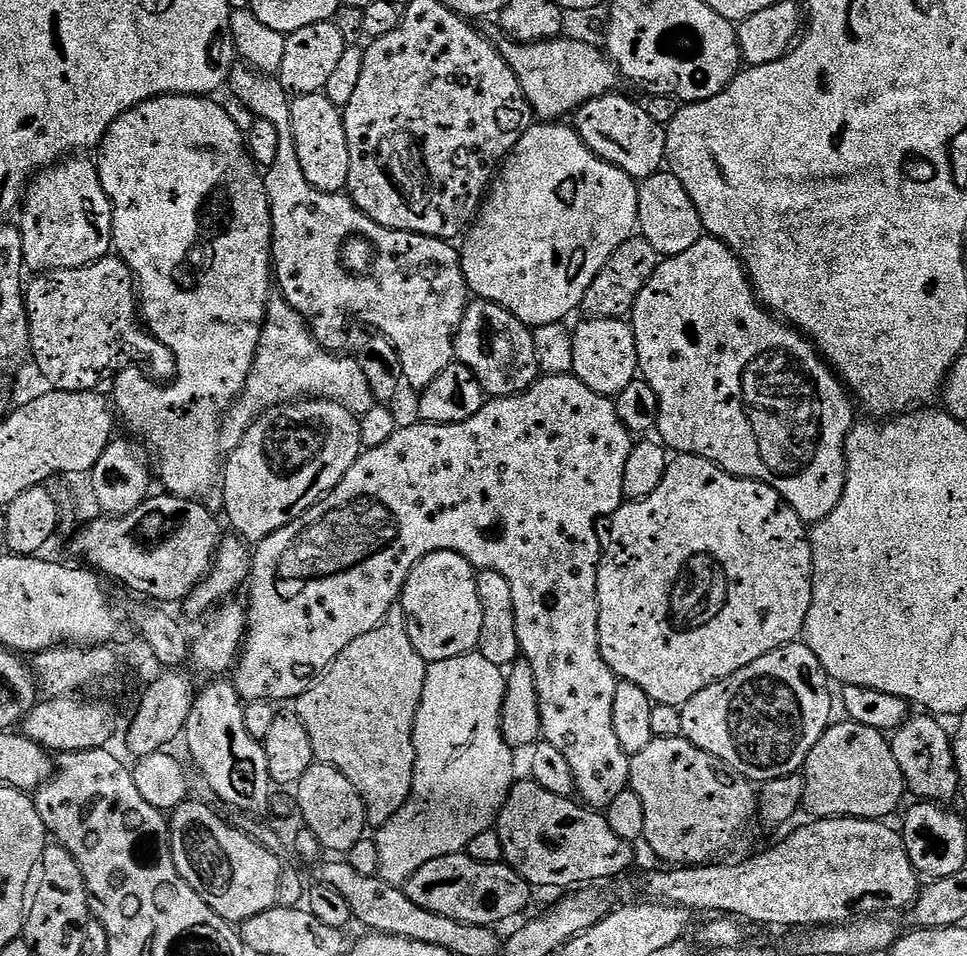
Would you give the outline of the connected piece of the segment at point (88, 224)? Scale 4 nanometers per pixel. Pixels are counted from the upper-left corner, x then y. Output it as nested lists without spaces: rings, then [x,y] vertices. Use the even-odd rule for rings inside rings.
[[[68,158],[36,173],[22,201],[24,217],[18,220],[24,262],[33,273],[81,268],[113,251],[112,203],[104,193],[100,169],[88,158]]]

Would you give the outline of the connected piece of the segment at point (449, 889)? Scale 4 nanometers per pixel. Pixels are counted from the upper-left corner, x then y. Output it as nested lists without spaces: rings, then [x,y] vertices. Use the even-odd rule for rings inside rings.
[[[467,854],[434,858],[422,866],[408,883],[404,892],[422,910],[454,918],[463,924],[500,926],[503,920],[516,916],[532,900],[533,885],[523,880],[507,863],[483,864]]]

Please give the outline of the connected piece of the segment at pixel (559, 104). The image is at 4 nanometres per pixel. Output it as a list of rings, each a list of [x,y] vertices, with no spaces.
[[[504,38],[498,44],[500,53],[514,70],[533,113],[544,122],[556,122],[561,118],[571,117],[586,102],[617,91],[616,65],[601,49],[599,52],[594,45],[587,44],[584,40],[564,39],[518,44],[515,40]]]

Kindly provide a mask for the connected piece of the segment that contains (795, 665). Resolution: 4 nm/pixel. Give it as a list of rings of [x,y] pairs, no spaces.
[[[804,643],[787,644],[778,650],[770,650],[770,654],[762,654],[762,658],[758,658],[758,662],[750,662],[750,666],[738,670],[730,678],[714,682],[714,686],[706,686],[706,690],[694,694],[694,698],[690,698],[690,702],[686,702],[680,708],[680,713],[682,714],[682,730],[684,731],[683,737],[694,746],[706,750],[706,754],[710,754],[714,758],[726,762],[726,766],[738,770],[738,774],[742,774],[753,782],[767,782],[769,780],[777,780],[783,776],[797,775],[803,769],[810,750],[814,750],[818,738],[822,738],[822,734],[828,729],[829,724],[833,723],[831,687],[833,688],[833,685],[822,670],[822,662],[818,662],[818,658],[814,658],[814,654]]]

